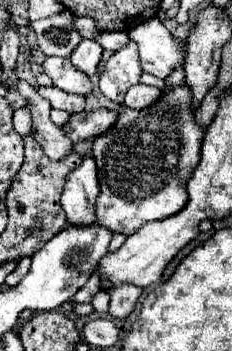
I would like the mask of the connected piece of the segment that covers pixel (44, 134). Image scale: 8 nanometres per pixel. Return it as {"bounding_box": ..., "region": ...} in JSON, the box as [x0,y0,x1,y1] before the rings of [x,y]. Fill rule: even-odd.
{"bounding_box":[18,80,72,160],"region":[[[20,80],[18,82],[18,92],[28,100],[26,108],[32,114],[32,138],[40,144],[40,148],[44,150],[44,154],[52,160],[60,160],[62,156],[66,156],[66,152],[70,152],[72,142],[70,138],[62,132],[62,128],[58,128],[52,120],[50,120],[50,110],[52,106],[36,92],[34,86],[30,86],[28,82]]]}

